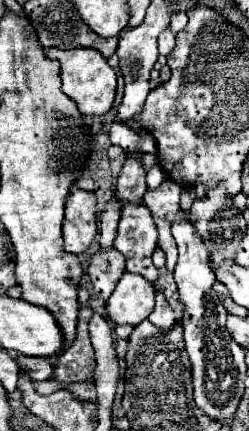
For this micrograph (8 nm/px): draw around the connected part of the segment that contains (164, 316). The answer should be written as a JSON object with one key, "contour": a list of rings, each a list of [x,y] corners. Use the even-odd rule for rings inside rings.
{"contour":[[[157,290],[157,302],[155,302],[155,310],[149,314],[149,320],[161,328],[161,330],[171,330],[173,324],[175,324],[175,314],[173,310],[169,308],[169,304],[165,302],[163,294]]]}

